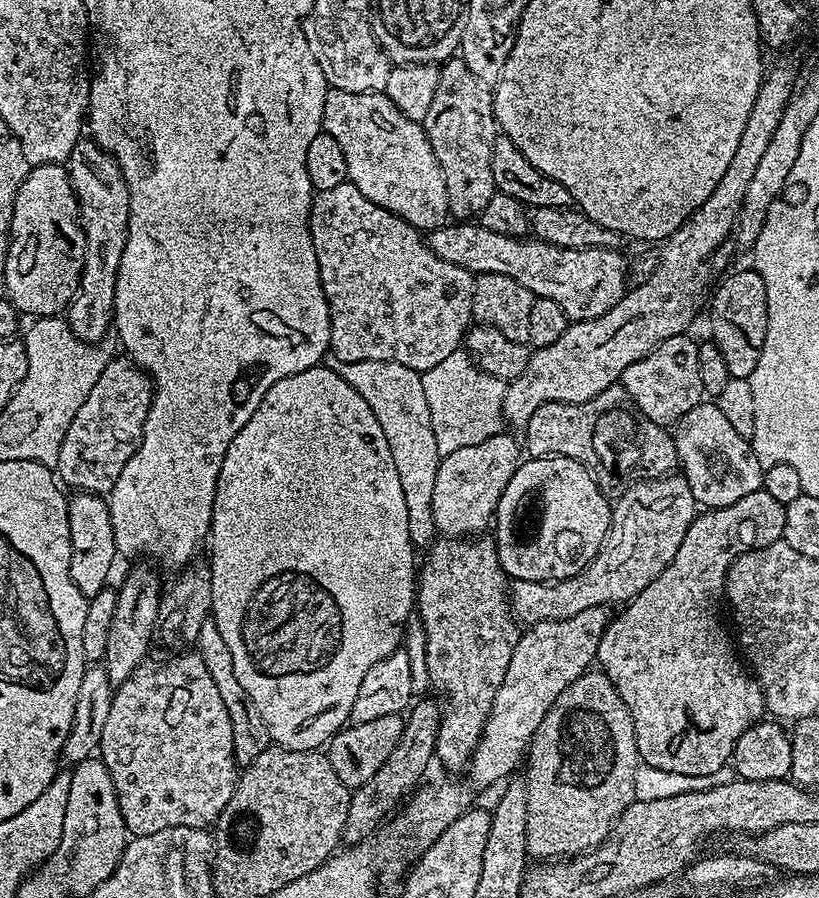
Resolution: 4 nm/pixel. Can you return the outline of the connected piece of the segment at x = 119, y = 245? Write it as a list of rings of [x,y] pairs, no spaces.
[[[81,138],[66,162],[68,177],[80,208],[80,225],[84,227],[86,254],[80,288],[66,309],[70,330],[81,340],[91,341],[103,328],[114,324],[114,290],[118,266],[128,241],[128,207],[130,194],[122,170],[112,153],[102,150],[91,138]]]

